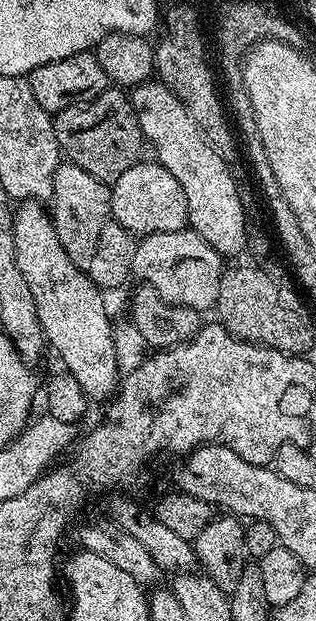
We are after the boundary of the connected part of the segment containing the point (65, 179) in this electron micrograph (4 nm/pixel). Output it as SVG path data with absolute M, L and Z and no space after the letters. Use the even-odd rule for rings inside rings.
M63 161L53 177L50 202L51 221L57 229L57 237L61 237L61 245L65 245L65 253L69 253L77 266L86 268L97 249L97 237L101 237L101 229L105 229L111 219L110 186L93 177L91 173L85 173L85 169L77 164Z

